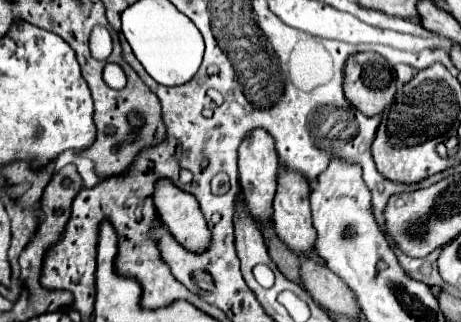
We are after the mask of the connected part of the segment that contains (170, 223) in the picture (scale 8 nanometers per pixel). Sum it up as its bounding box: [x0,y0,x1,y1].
[154,177,210,251]

